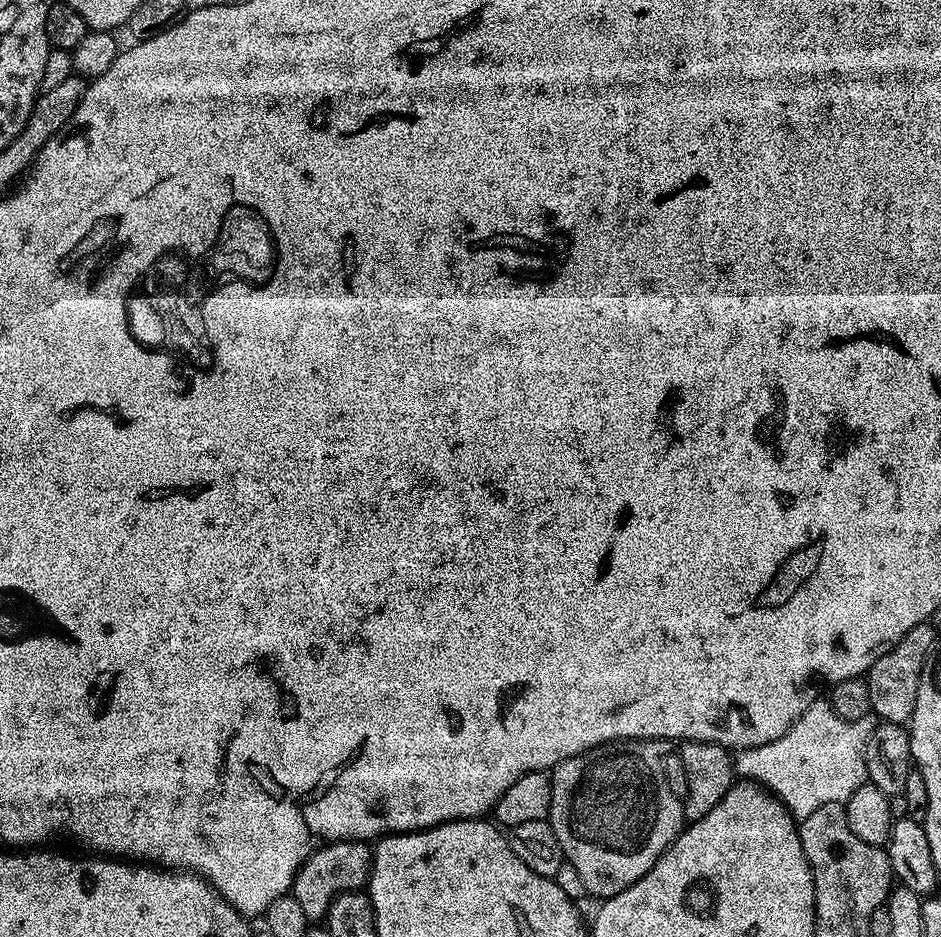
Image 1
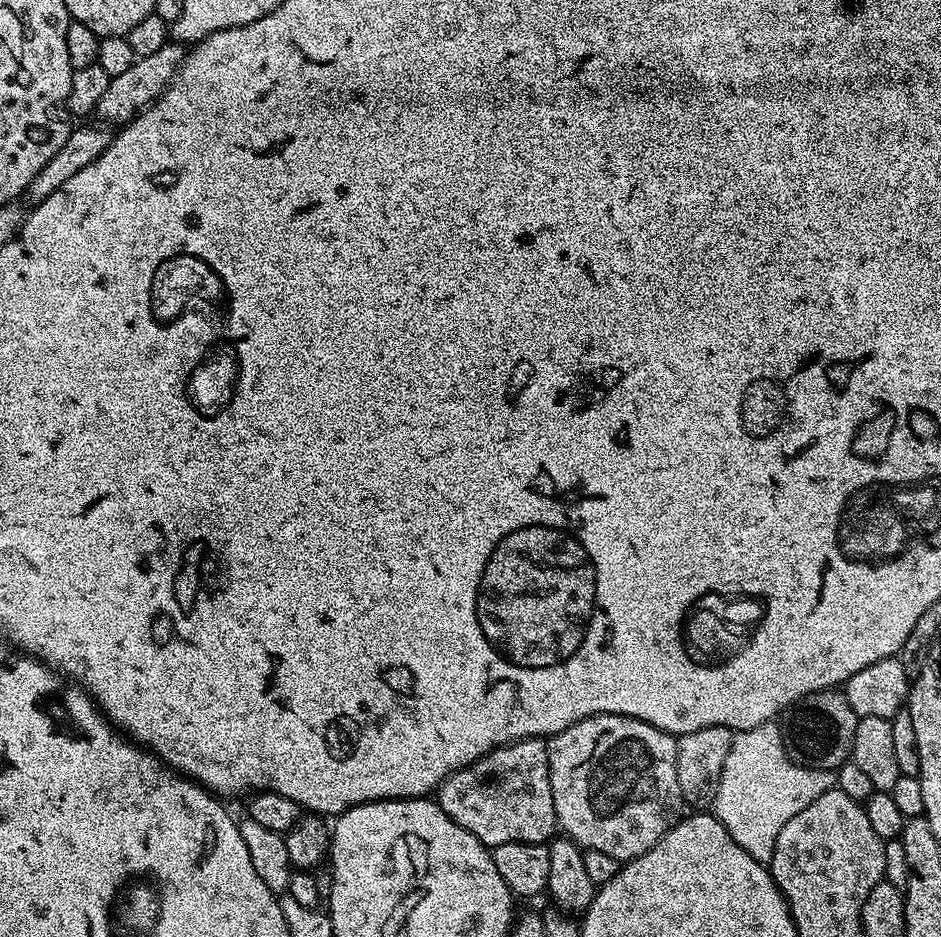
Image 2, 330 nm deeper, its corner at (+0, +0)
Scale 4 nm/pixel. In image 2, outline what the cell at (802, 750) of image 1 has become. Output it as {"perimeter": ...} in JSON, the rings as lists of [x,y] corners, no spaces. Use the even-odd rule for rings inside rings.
{"perimeter":[[[769,722],[733,735],[730,754],[726,754],[726,766],[722,770],[722,782],[718,786],[714,814],[722,822],[722,826],[726,826],[730,838],[734,838],[734,842],[738,842],[738,846],[742,846],[742,850],[746,850],[750,858],[768,866],[772,863],[774,842],[778,842],[778,834],[782,834],[782,826],[786,826],[786,822],[790,822],[794,814],[806,810],[806,806],[810,806],[814,798],[826,794],[826,790],[830,790],[833,786],[833,773],[803,768],[794,763],[784,749],[779,723]]]}

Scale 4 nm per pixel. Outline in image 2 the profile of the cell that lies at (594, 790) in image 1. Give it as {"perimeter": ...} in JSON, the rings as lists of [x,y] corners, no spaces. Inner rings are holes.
{"perimeter":[[[587,716],[547,741],[550,790],[554,794],[557,825],[563,835],[581,848],[602,850],[610,858],[636,860],[654,842],[658,842],[677,820],[685,807],[680,797],[676,769],[676,736],[663,732],[629,716]]]}

